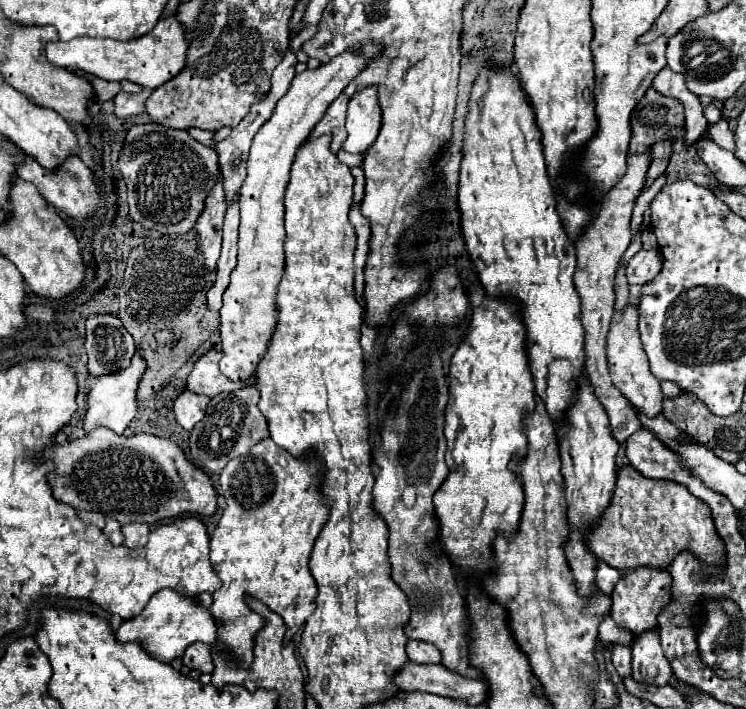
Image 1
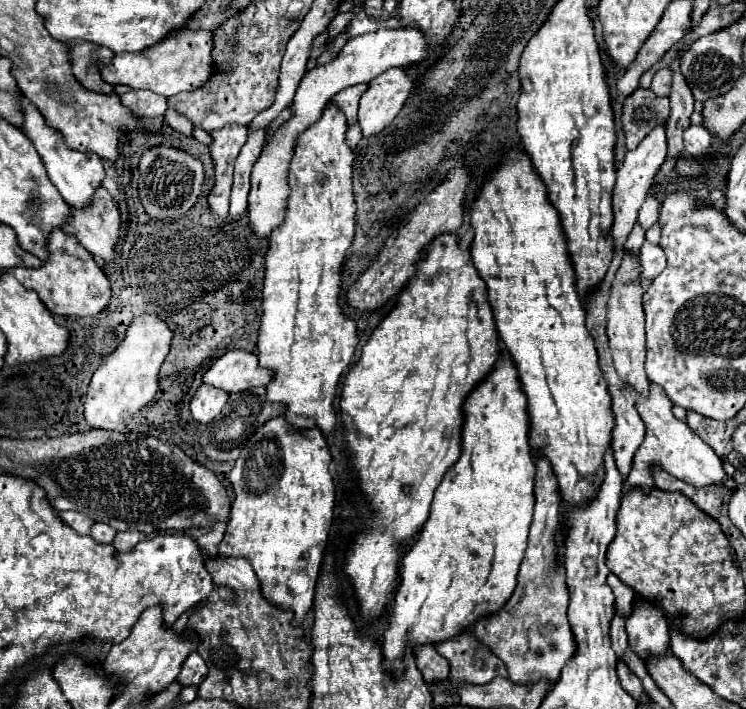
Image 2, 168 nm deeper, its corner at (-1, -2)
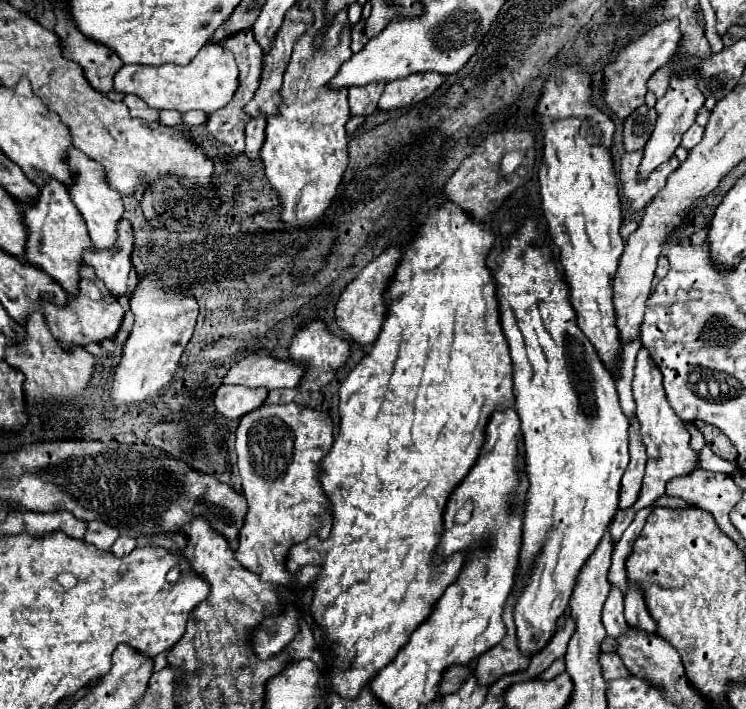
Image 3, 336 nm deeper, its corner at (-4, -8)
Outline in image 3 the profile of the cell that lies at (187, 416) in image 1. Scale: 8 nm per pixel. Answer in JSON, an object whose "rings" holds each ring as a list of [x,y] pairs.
{"rings":[[[221,385],[215,395],[217,413],[227,419],[239,419],[245,413],[257,409],[267,399],[267,389],[249,389],[243,385]]]}

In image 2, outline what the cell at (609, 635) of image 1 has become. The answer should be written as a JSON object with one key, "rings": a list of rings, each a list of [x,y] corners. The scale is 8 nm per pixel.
{"rings":[[[614,573],[608,575],[608,585],[610,585],[610,589],[612,589],[614,597],[616,597],[616,603],[614,603],[616,613],[626,619],[630,615],[630,611],[632,611],[632,605],[634,605],[634,589],[624,585]]]}

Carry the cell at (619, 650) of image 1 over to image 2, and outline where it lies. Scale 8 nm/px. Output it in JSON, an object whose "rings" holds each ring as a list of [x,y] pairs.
{"rings":[[[614,615],[612,623],[610,623],[610,639],[612,639],[612,649],[616,653],[618,659],[622,659],[626,647],[628,647],[628,637],[626,637],[626,629],[624,629],[624,619]]]}

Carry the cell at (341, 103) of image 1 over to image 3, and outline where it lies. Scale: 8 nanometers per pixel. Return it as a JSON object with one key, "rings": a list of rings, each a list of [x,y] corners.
{"rings":[[[369,83],[363,87],[351,87],[349,89],[349,107],[351,115],[371,115],[377,109],[379,97],[385,89],[385,83]]]}

